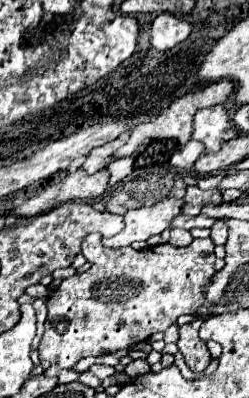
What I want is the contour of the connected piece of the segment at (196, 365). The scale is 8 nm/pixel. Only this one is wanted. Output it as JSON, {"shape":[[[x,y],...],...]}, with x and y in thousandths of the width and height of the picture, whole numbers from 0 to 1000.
{"shape":[[[799,807],[719,822],[711,872],[719,872],[719,882],[735,887],[743,912],[759,917],[759,927],[783,932],[783,937],[807,937],[807,932],[839,917],[847,887],[839,887],[839,877],[831,877],[823,857],[799,852],[791,832],[799,832]]]}

